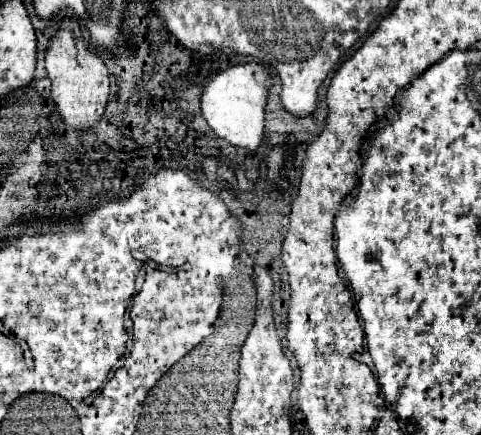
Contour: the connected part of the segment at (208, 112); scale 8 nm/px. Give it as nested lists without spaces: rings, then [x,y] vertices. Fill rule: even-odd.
[[[237,63],[217,75],[213,75],[201,95],[201,111],[205,121],[217,131],[219,137],[227,139],[231,145],[255,151],[263,139],[265,131],[265,101],[271,87],[271,75],[261,63]]]

